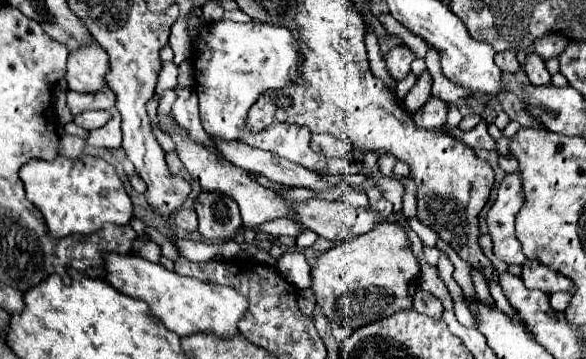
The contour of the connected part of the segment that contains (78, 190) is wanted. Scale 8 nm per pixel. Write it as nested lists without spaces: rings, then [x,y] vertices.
[[[55,157],[53,161],[31,159],[21,167],[19,175],[25,183],[27,197],[43,213],[45,223],[49,227],[49,235],[57,239],[71,233],[95,233],[103,227],[103,223],[127,225],[133,217],[131,199],[125,193],[121,179],[117,177],[113,165],[109,165],[101,157]]]

